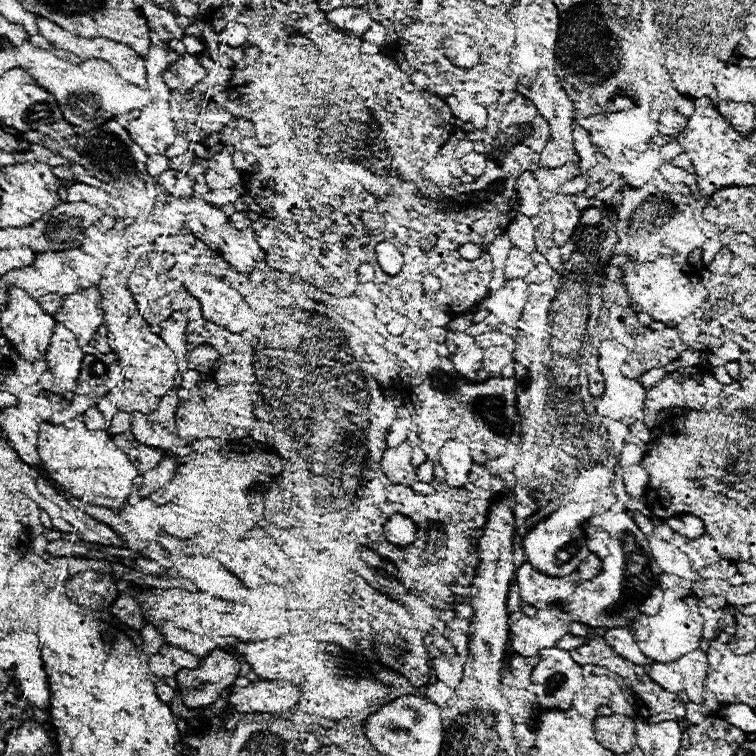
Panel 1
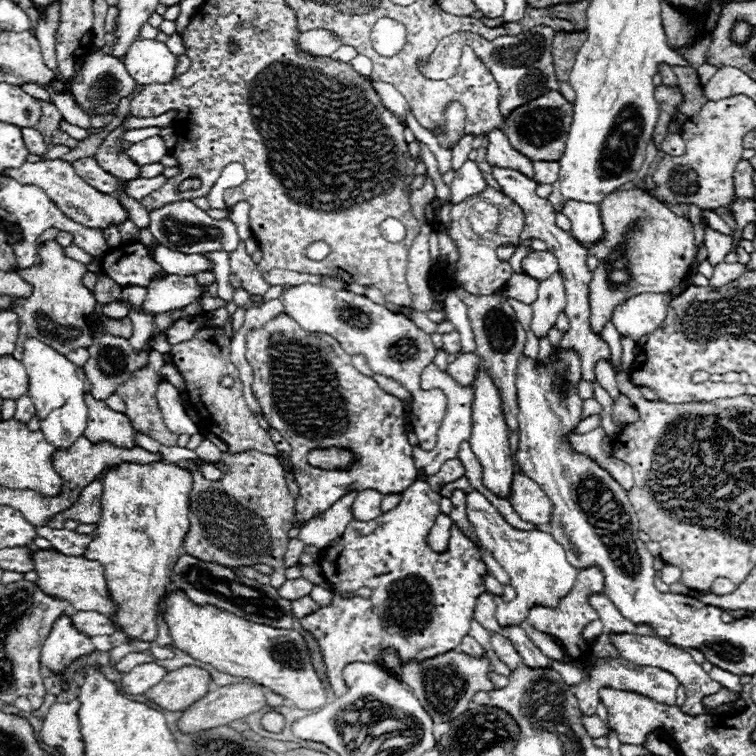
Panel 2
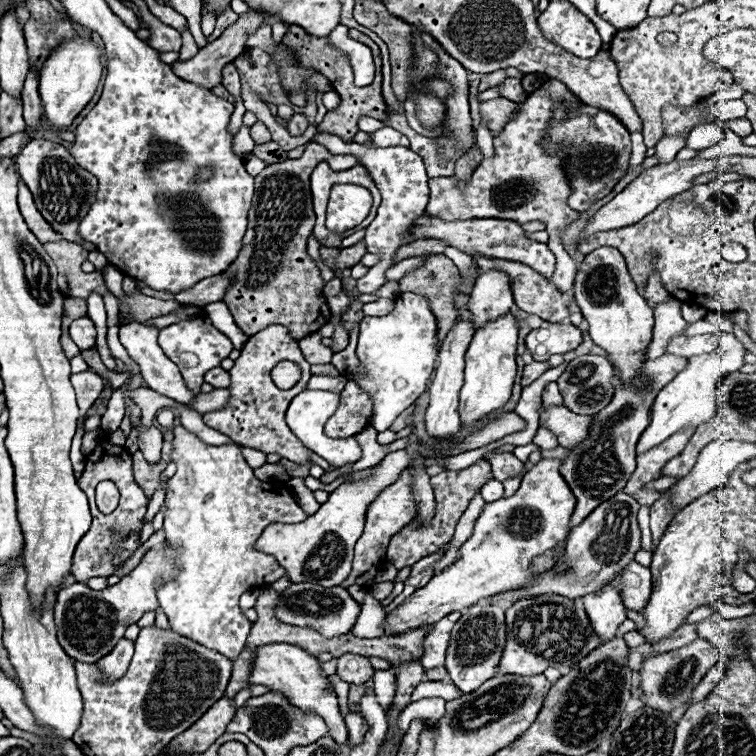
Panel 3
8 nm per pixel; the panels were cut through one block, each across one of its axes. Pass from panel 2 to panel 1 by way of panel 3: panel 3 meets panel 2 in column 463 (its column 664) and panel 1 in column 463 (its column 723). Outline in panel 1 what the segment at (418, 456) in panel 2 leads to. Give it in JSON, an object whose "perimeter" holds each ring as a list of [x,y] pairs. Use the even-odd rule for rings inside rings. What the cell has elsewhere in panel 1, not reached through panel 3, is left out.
{"perimeter":[[[460,332],[460,334],[450,334],[448,338],[454,338],[456,342],[456,354],[452,356],[452,362],[458,370],[458,374],[468,380],[468,382],[474,382],[476,380],[476,372],[482,368],[482,354],[484,350],[476,346],[474,338]]]}

